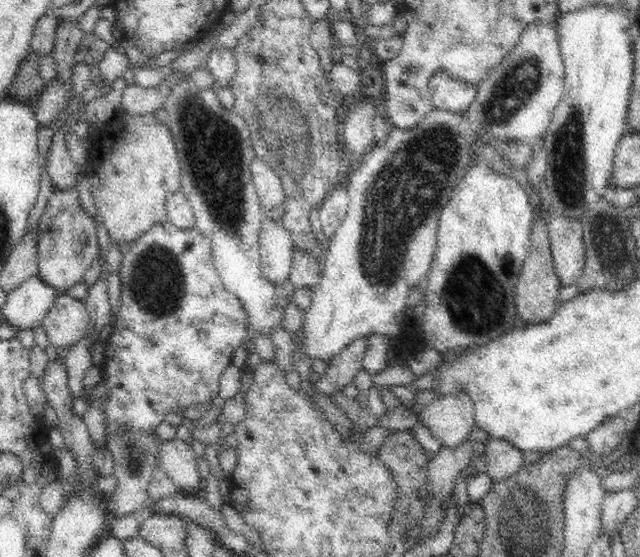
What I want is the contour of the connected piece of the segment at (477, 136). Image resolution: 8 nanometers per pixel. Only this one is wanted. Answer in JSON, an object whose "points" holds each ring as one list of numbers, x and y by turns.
{"points":[[557,21,547,24,538,24,537,26,528,28,521,37,517,46,512,53,499,65,497,69,493,69,492,73,477,86,475,100,471,105,462,112,452,112,432,108,432,110,417,124,413,129,393,128,389,137,383,142,376,143,367,155,361,160,361,163,350,171,349,179,345,188,348,193,348,208,346,209,345,219,341,222,341,227,337,229,337,233,331,237,328,242,328,254,326,257,325,268,322,271,321,279,316,286,313,287,313,302,310,308,303,313,303,330,307,332,305,335,305,344,307,344,307,354,311,354,311,358,321,358,326,362,334,354,339,353,346,345,361,336,369,336,371,334,382,333,388,337,393,337,401,331,401,323,404,322,404,313,412,304,409,298,410,291,418,288,421,281,426,279,431,269,433,257,435,257,437,249,437,231,439,227,439,219,445,205,449,203,453,191,459,183,461,177,467,175,467,171,480,159,477,153,472,151,472,146,476,143,487,143,493,147,509,143,516,143,520,148,527,146,528,148,536,145,537,141,544,141,545,135,549,133,549,127,553,123,553,113,557,109,557,105,561,102,564,91,564,66,559,54,559,36,557,36]]}

